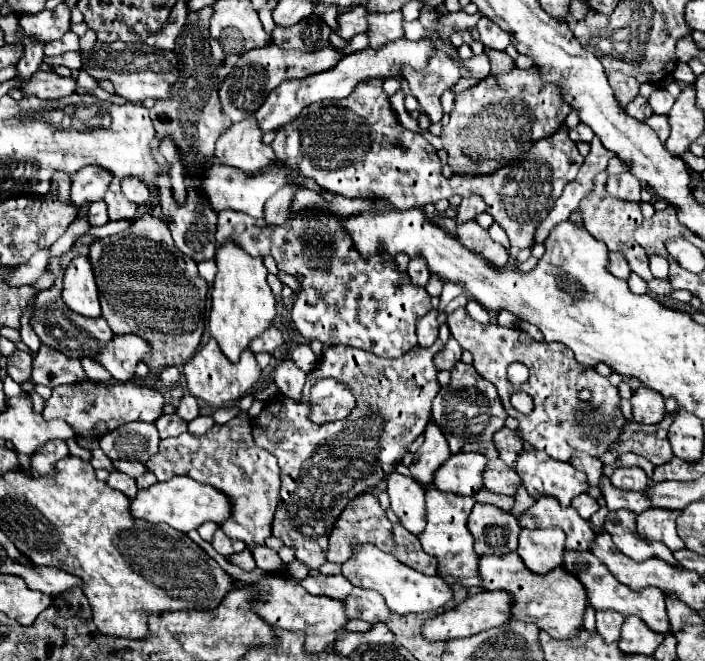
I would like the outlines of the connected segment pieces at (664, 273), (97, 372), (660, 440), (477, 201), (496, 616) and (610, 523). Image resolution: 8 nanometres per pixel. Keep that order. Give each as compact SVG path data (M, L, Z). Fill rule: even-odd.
M652 255L650 257L650 269L652 269L652 275L656 279L666 279L668 277L668 261L664 257Z
M84 357L84 359L82 359L82 367L84 367L88 379L92 379L92 381L104 381L104 383L110 381L110 373L108 373L100 363Z
M666 417L664 421L660 421L656 425L640 425L640 423L630 421L626 425L626 431L624 431L620 443L612 451L618 455L632 451L632 453L646 457L654 465L662 465L662 463L670 461L672 449L670 449L668 437L666 437L670 421L672 421L670 417Z
M468 197L462 199L462 205L458 207L458 215L456 215L456 223L464 223L464 221L474 221L480 213L486 211L486 205L482 201L482 197Z
M482 591L476 595L470 595L462 605L458 605L452 611L440 613L424 623L424 637L432 641L448 641L456 637L472 637L480 631L504 625L512 619L512 595L504 591Z
M628 509L610 511L604 523L604 531L612 535L612 541L624 555L636 561L658 557L658 559L668 561L670 565L678 565L678 561L672 557L672 551L662 541L650 543L636 533L636 513Z

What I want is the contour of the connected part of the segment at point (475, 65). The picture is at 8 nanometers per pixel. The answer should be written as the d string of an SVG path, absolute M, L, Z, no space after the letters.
M486 53L472 57L468 61L463 61L457 54L452 54L450 57L456 58L462 65L466 65L470 69L470 77L488 77L490 75L490 59Z

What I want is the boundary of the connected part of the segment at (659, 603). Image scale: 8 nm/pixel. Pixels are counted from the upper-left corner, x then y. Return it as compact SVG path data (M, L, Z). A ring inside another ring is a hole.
M566 551L564 553L564 567L570 573L576 573L578 579L584 583L586 591L588 591L588 599L592 603L594 609L612 609L622 613L624 617L628 615L636 615L640 617L652 631L668 635L670 633L670 621L668 621L668 613L666 613L666 593L660 589L642 589L642 591L632 591L626 585L620 585L620 581L616 581L612 577L612 573L608 573L606 565L600 563L598 557L594 557L590 551Z

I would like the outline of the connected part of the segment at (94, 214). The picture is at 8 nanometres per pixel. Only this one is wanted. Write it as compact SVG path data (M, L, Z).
M96 201L88 207L88 213L86 213L86 219L92 227L98 227L98 225L106 225L108 223L108 213L106 213L106 205L104 201Z

